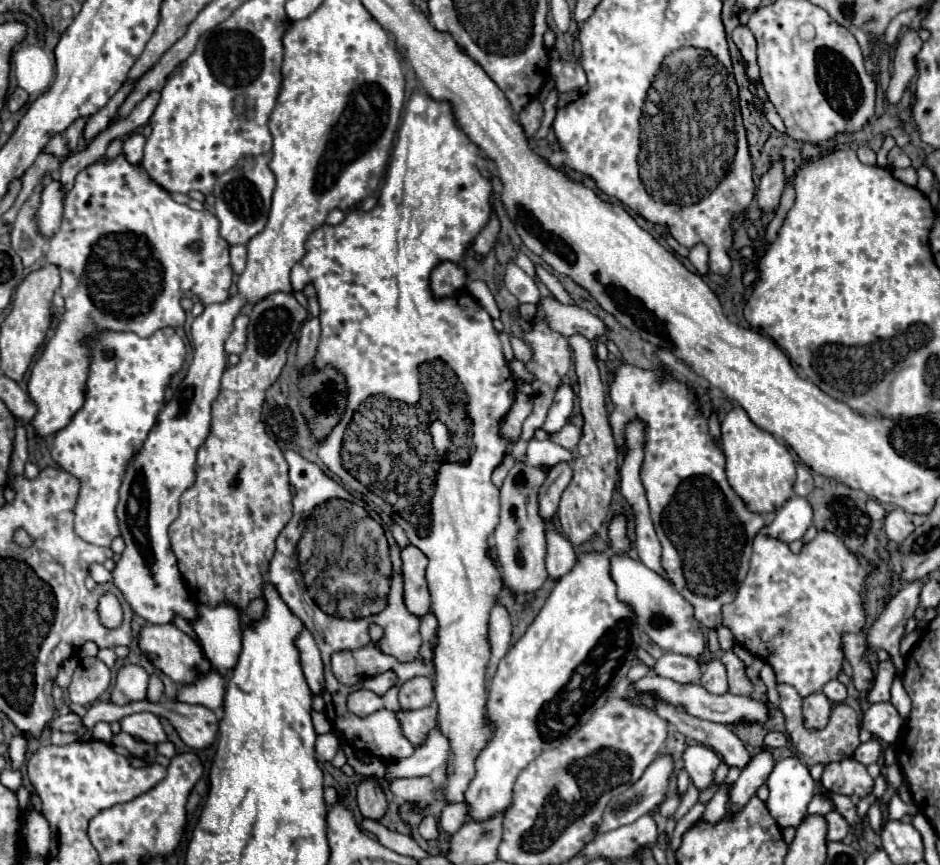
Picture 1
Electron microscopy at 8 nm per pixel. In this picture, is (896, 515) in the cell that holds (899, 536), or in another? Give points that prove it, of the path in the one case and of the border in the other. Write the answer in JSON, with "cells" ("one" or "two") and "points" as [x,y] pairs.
{"cells":"one","points":[[895,530]]}

